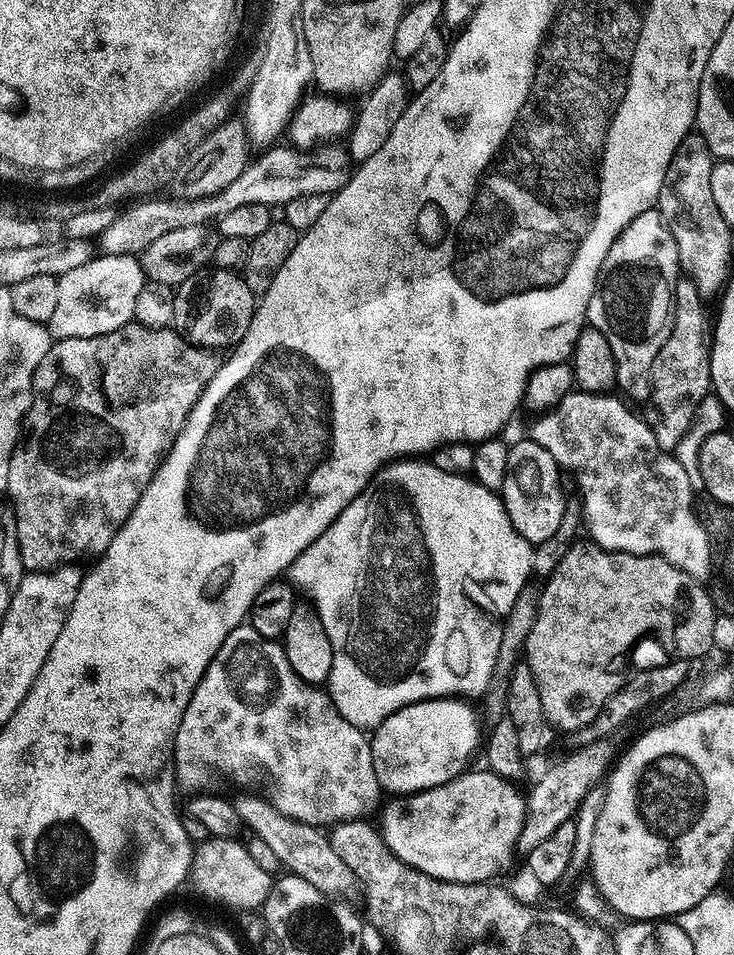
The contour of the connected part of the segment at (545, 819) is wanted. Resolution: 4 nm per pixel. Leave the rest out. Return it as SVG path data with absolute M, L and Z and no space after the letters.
M607 736L598 742L588 743L584 748L573 749L568 758L546 769L533 784L525 797L523 830L520 832L517 849L524 854L544 842L550 834L558 830L562 822L571 819L589 789L599 781L598 776L604 767L607 769L620 752L619 739Z

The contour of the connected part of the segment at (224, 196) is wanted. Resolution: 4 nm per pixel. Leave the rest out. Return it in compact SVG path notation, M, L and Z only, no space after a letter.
M279 146L267 149L261 156L255 157L242 172L230 184L219 191L218 194L206 195L196 199L182 199L180 197L164 196L160 200L166 205L166 210L170 208L170 224L166 226L166 233L171 230L182 229L187 226L209 225L219 220L231 210L236 210L246 205L266 205L271 208L278 208L294 201L295 198L308 197L310 194L333 195L340 191L347 184L347 175L336 164L304 164L299 158L299 153L291 147L278 148Z

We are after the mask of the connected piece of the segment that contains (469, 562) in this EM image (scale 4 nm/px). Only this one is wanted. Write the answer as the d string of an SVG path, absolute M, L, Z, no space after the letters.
M401 458L393 463L385 464L375 476L372 477L367 488L362 489L351 502L346 505L340 512L340 517L337 518L336 523L332 525L330 532L331 535L336 535L338 539L352 540L355 536L360 536L360 544L356 544L353 548L344 548L344 544L340 540L331 540L331 535L325 534L318 537L312 544L308 551L300 555L300 559L292 563L292 567L288 569L286 576L289 581L297 589L301 588L306 595L312 599L311 607L314 609L317 616L319 616L322 626L326 630L326 634L330 638L330 646L332 647L332 669L326 681L326 691L332 697L332 704L342 714L342 718L346 718L346 722L350 722L353 726L361 730L374 730L376 729L386 717L394 714L399 708L405 708L411 704L417 704L423 700L438 700L441 698L473 698L472 696L480 696L492 684L492 675L496 672L496 663L500 660L500 648L505 647L504 643L504 624L502 621L508 616L511 608L515 604L517 596L522 595L529 585L528 575L532 572L532 552L534 552L534 545L526 538L522 538L522 534L518 534L518 530L514 530L514 526L510 522L510 518L504 509L503 499L495 491L492 492L484 484L479 484L476 480L471 480L471 475L465 474L459 476L453 472L446 470L438 470L438 466L434 466L427 459L424 458Z

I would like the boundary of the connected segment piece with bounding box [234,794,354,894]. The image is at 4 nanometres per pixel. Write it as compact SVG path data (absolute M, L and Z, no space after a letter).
M253 794L253 796L240 796L234 800L234 807L239 823L245 824L247 831L251 835L262 838L267 845L276 849L277 854L286 863L289 873L300 876L306 882L310 882L318 890L329 894L344 892L354 878L343 860L336 853L331 839L323 836L321 829L314 824L303 824L297 820L292 820L289 816L284 816L275 806L268 803L263 796Z

